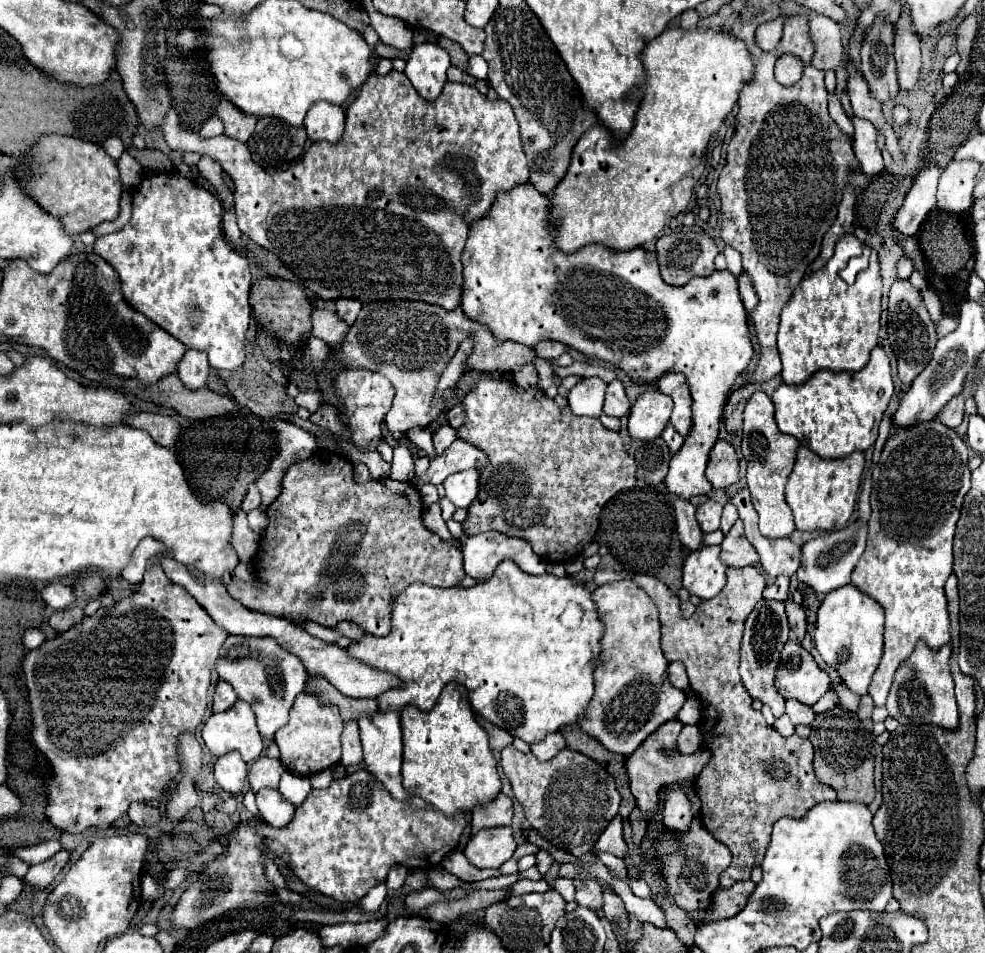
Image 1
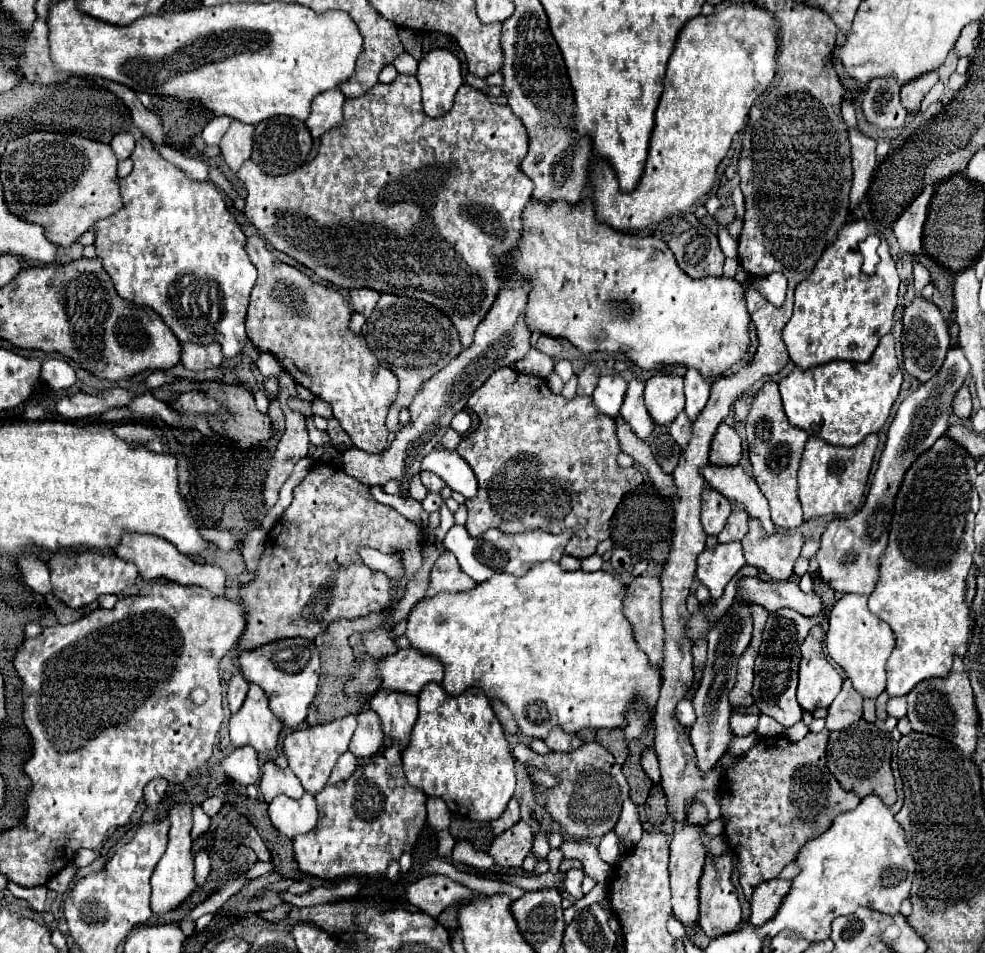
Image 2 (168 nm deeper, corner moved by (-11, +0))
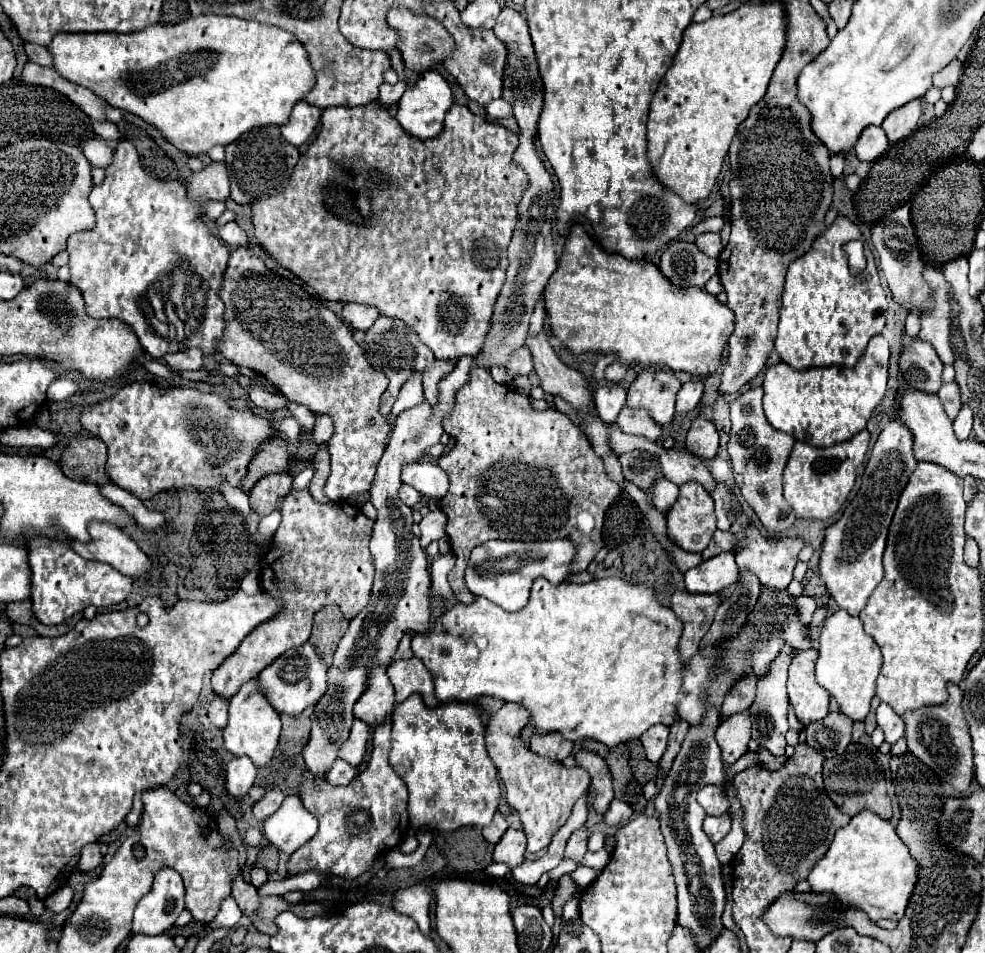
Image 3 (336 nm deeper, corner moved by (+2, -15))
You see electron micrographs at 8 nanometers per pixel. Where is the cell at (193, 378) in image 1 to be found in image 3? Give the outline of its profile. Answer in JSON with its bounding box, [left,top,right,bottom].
[165,349,203,371]

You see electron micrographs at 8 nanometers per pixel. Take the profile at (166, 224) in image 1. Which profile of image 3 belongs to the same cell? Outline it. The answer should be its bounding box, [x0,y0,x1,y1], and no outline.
[67,141,229,359]

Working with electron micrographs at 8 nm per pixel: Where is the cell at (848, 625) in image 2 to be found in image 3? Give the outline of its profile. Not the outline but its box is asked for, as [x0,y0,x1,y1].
[815,609,881,721]

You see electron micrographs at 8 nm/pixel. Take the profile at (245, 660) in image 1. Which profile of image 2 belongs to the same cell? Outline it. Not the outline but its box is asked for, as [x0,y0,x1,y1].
[240,638,320,728]

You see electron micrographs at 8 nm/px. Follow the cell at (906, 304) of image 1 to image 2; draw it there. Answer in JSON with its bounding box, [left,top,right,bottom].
[902,298,950,382]

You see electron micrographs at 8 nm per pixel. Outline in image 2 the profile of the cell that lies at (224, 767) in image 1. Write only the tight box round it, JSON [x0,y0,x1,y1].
[222,746,260,786]

